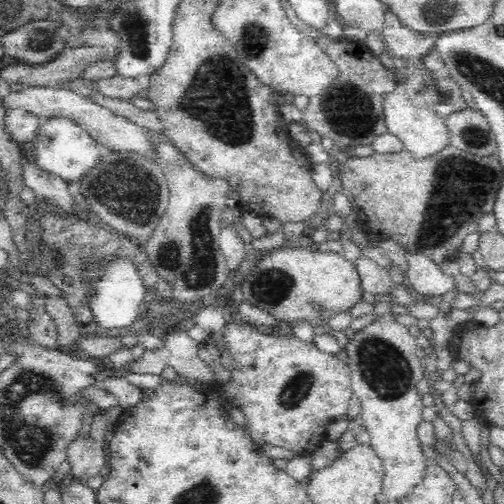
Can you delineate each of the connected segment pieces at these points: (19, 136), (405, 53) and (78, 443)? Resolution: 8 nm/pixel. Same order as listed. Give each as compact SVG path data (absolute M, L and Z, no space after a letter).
M22 108L5 110L5 123L14 142L30 147L40 128L40 117Z
M384 5L385 23L383 26L383 41L385 50L390 56L407 58L419 58L426 56L434 49L436 35L421 33L404 26L400 18Z
M90 436L74 438L66 450L66 458L70 465L70 478L90 480L102 472L108 464L108 455L102 449L101 441L96 441Z

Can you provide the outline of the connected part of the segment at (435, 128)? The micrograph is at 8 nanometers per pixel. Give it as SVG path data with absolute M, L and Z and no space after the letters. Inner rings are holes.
M397 83L391 91L384 93L382 105L388 133L396 136L403 143L403 149L410 152L414 159L429 158L450 146L450 135L444 119L431 108L414 106L406 94L405 83Z

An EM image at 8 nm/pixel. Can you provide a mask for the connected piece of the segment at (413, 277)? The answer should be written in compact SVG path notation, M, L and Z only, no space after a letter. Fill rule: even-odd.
M405 249L405 258L408 262L406 277L419 296L435 297L456 289L454 278L446 275L440 265L422 253L412 253Z

